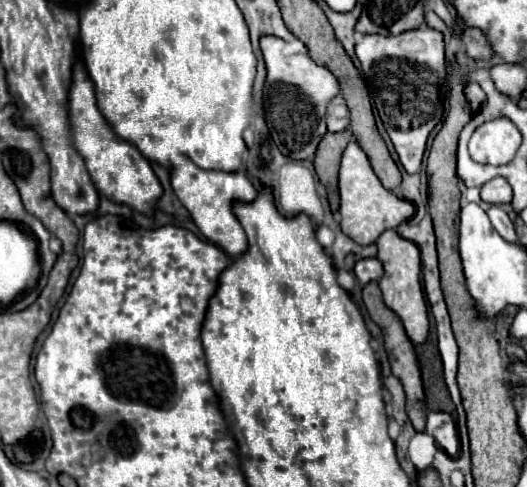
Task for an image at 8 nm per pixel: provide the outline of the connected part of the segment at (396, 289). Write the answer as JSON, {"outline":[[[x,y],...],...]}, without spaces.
{"outline":[[[394,229],[384,231],[378,237],[376,245],[378,245],[378,259],[384,265],[384,277],[380,279],[384,303],[400,317],[410,341],[414,345],[420,345],[428,337],[428,309],[426,309],[426,299],[424,299],[422,283],[420,283],[422,265],[420,265],[418,247],[412,241],[400,237]]]}

